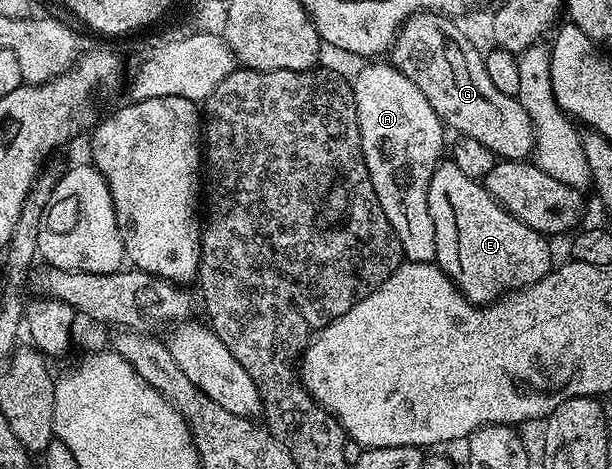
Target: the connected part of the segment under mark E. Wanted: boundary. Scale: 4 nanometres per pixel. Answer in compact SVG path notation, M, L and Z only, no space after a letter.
M446 158L428 182L428 210L436 226L436 263L466 299L485 306L549 274L551 241L524 226L488 194L479 181L468 178Z

